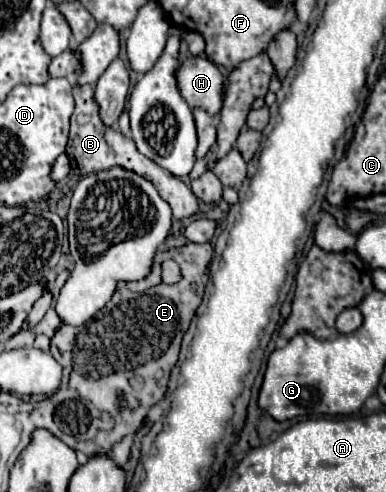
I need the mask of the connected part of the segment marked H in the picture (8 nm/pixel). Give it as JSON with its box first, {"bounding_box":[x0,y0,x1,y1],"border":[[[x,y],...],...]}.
{"bounding_box":[177,57,225,115],"border":[[[189,57],[181,61],[177,81],[183,99],[191,107],[201,107],[209,115],[221,113],[225,77],[215,63],[205,57]]]}

